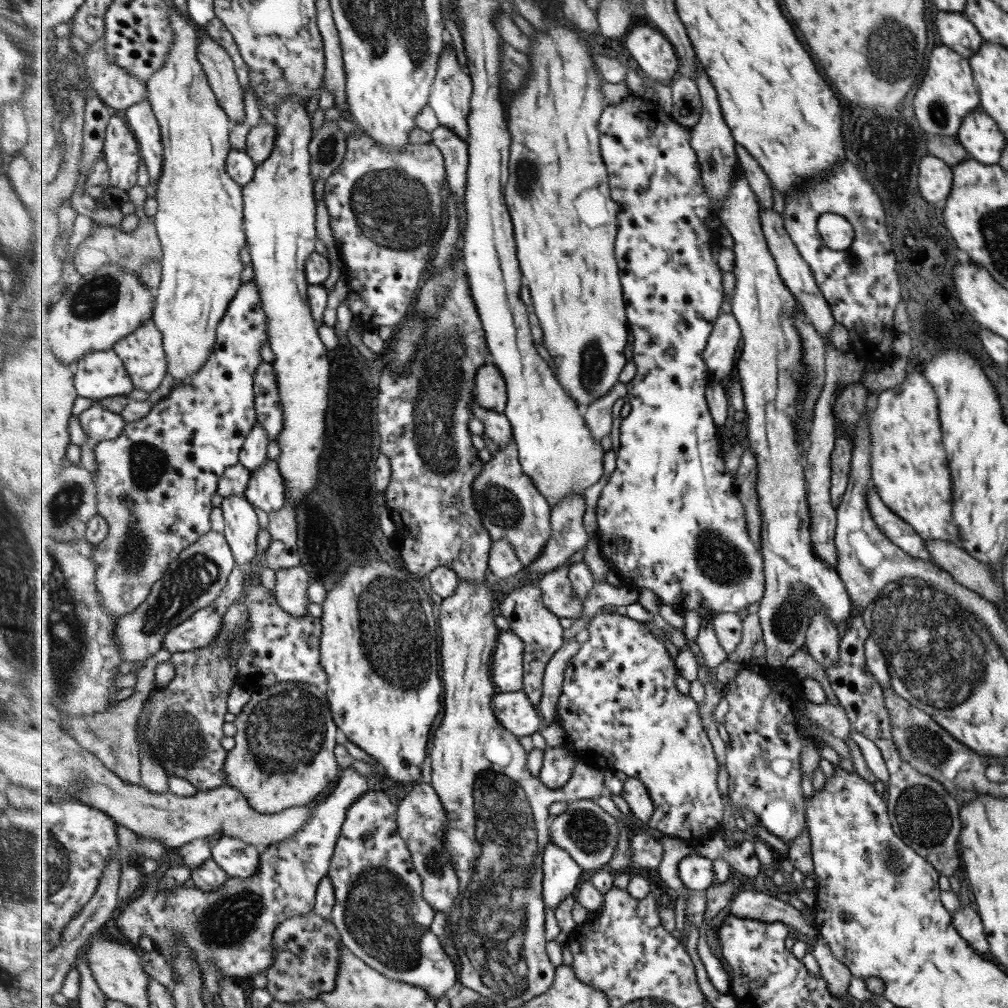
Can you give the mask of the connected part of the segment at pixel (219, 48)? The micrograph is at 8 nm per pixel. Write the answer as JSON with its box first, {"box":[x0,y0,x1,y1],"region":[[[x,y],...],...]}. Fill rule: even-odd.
{"box":[198,31,246,123],"region":[[[202,31],[198,59],[210,79],[219,104],[234,123],[246,123],[245,93],[238,77],[234,59],[226,47],[207,32]]]}

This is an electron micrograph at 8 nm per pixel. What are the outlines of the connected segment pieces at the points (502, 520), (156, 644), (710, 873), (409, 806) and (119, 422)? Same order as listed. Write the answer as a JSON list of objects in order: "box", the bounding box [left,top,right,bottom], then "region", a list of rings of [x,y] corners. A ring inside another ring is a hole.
[{"box":[474,441,553,568],"region":[[[515,441],[492,453],[494,453],[494,457],[487,457],[482,473],[478,474],[474,482],[474,498],[477,499],[477,507],[481,511],[482,521],[490,532],[493,542],[502,540],[502,538],[510,540],[519,560],[526,568],[535,564],[535,561],[541,557],[547,541],[550,540],[551,533],[553,533],[552,508],[542,491],[535,486],[533,478],[522,469],[518,444]]]},{"box":[116,530,237,670],"region":[[[212,530],[210,533],[204,534],[187,550],[184,550],[181,557],[171,563],[165,577],[154,585],[150,597],[134,613],[120,618],[116,642],[118,642],[118,648],[122,650],[124,660],[127,662],[138,662],[140,670],[147,658],[155,656],[159,650],[163,649],[167,633],[188,618],[191,618],[198,610],[207,608],[218,600],[219,596],[226,590],[231,573],[235,571],[237,566],[234,551],[230,547],[230,543],[224,533]]]},{"box":[678,852,716,890],"region":[[[696,852],[683,857],[678,864],[678,872],[684,885],[691,890],[707,890],[716,879],[714,860]]]},{"box":[398,783,462,914],"region":[[[420,783],[413,787],[404,799],[399,800],[398,806],[399,835],[407,840],[415,868],[422,875],[424,897],[436,912],[451,914],[460,900],[462,883],[451,851],[447,851],[446,837],[450,820],[447,819],[447,810],[443,807],[439,792],[431,784]]]},{"box":[79,402,128,442],"region":[[[101,402],[93,403],[79,416],[79,424],[91,440],[105,442],[123,436],[128,423],[121,413],[107,410]]]}]

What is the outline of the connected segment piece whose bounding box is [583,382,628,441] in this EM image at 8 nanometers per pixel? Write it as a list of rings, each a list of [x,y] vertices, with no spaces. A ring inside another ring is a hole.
[[[619,382],[607,396],[584,407],[587,426],[595,436],[595,440],[600,441],[603,436],[609,436],[613,430],[613,406],[625,396],[628,396],[628,384]]]

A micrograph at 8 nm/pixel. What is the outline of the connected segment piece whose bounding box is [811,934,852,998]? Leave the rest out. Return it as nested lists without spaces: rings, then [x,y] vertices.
[[[819,934],[815,938],[811,954],[819,966],[818,976],[823,978],[827,990],[836,998],[849,998],[847,987],[852,976],[847,967],[832,957],[829,947],[822,941]]]

